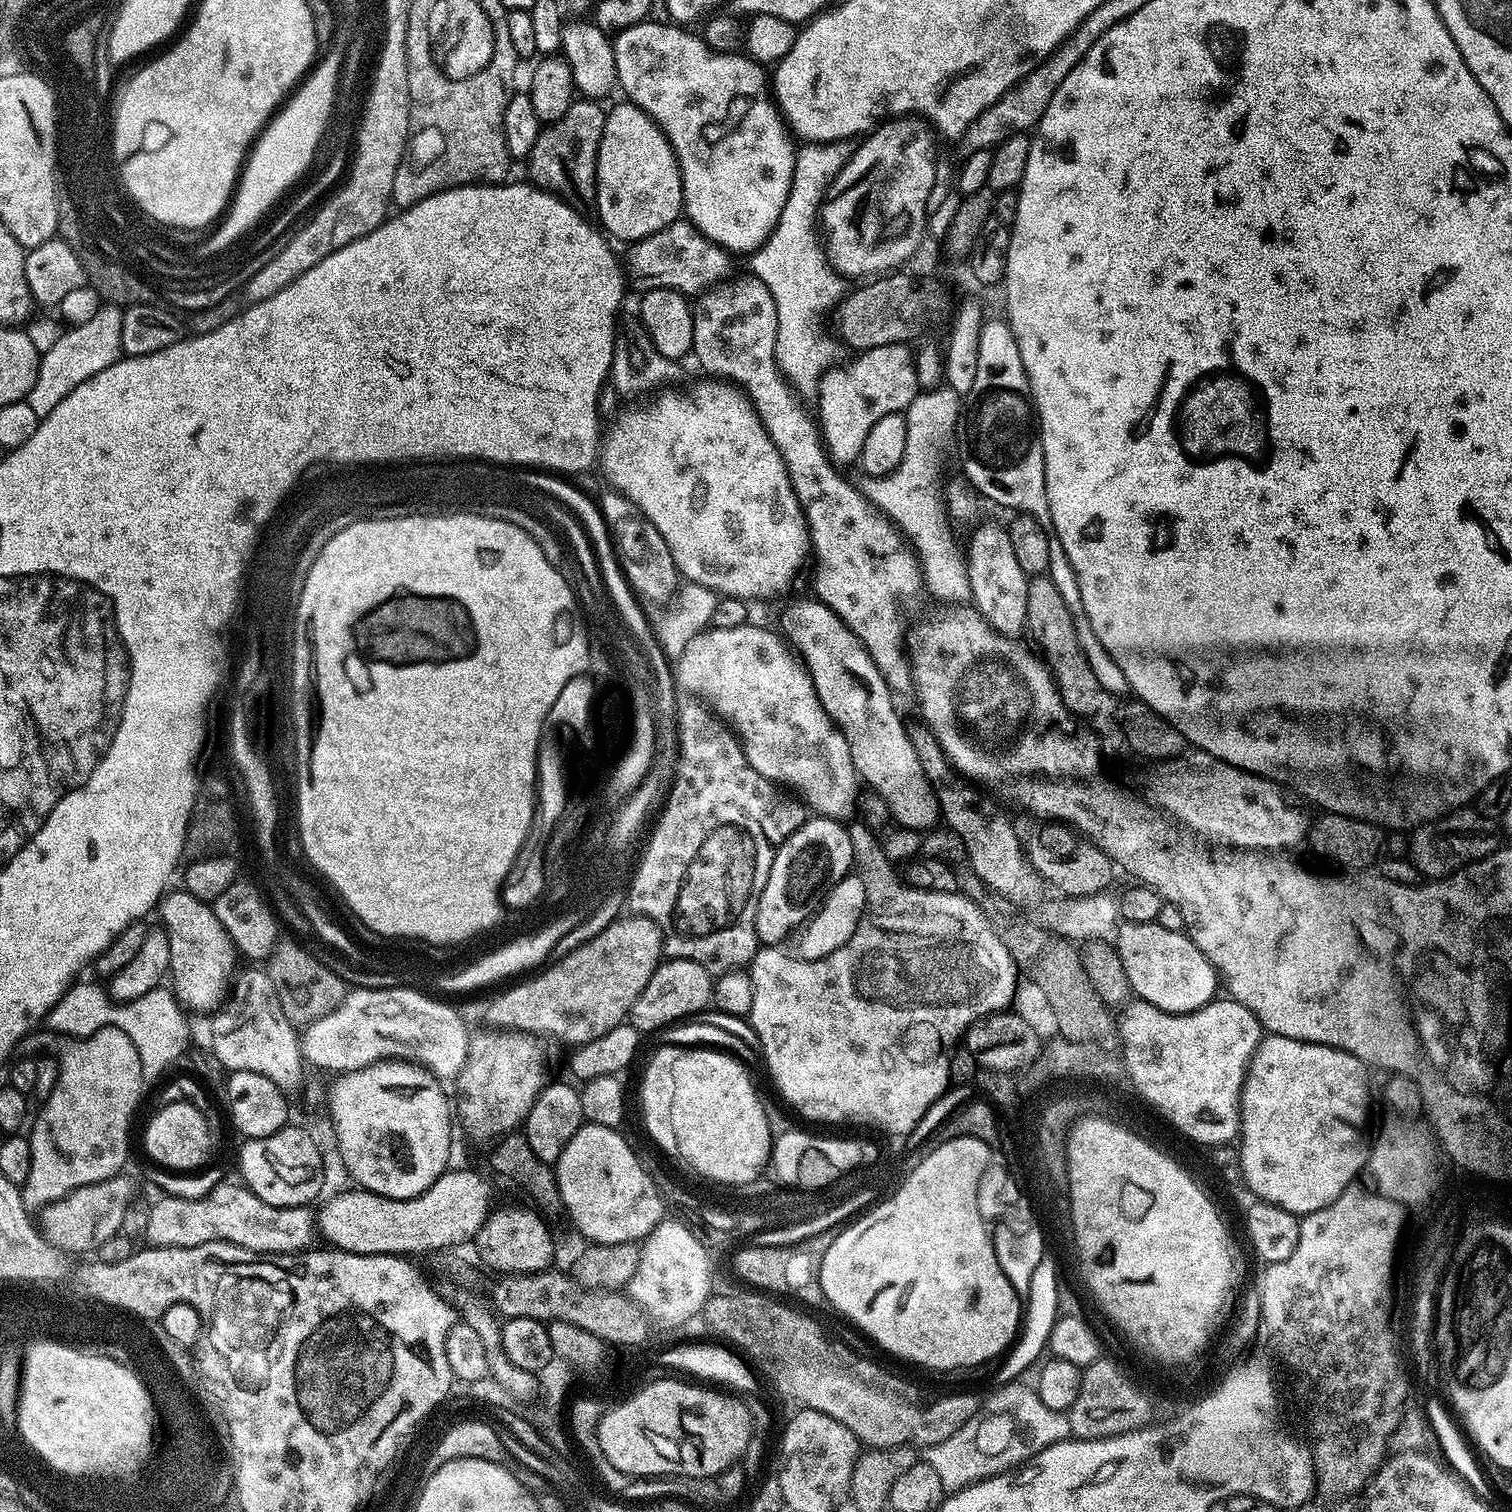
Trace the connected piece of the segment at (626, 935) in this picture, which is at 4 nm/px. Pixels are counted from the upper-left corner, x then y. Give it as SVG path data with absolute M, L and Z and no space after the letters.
M621 915L594 938L559 957L555 961L557 964L550 965L545 972L537 971L533 980L524 980L506 989L501 996L494 997L488 1008L487 1023L498 1028L535 1032L545 1037L557 1036L571 1046L585 1044L614 1030L627 1017L638 994L642 994L646 982L650 982L657 964L662 960L662 937L657 924L649 916L627 915Z

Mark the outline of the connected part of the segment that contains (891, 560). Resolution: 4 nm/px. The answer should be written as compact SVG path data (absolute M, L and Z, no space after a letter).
M751 274L740 276L737 280L730 279L724 278L699 293L692 317L694 322L692 352L700 359L701 366L708 371L705 373L725 378L746 389L746 395L756 407L765 430L770 434L776 449L782 454L784 464L788 467L788 477L794 494L804 507L804 517L808 523L808 535L814 556L820 559L820 569L816 572L815 599L830 610L834 610L834 614L838 614L838 618L842 618L845 626L860 639L870 654L874 666L878 666L878 670L883 674L889 688L911 689L912 672L905 649L902 647L906 640L906 624L900 621L900 595L903 592L914 591L919 584L921 587L922 565L915 551L902 543L902 537L895 525L868 503L868 499L863 496L855 483L843 480L836 473L837 465L826 455L813 417L811 420L807 410L802 405L796 404L797 397L793 389L780 375L780 370L776 366L778 310L774 306L770 290L758 277Z

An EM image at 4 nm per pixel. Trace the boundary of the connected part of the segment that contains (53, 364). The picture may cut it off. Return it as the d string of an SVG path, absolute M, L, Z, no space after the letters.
M101 305L91 320L67 329L58 343L41 355L38 381L26 401L34 414L44 419L75 386L88 381L99 370L104 370L121 357L122 316L123 311L119 307Z

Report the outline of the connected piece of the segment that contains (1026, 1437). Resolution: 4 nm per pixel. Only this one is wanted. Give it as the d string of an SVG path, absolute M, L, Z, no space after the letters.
M1013 1382L997 1387L996 1393L979 1405L979 1415L974 1415L966 1422L966 1426L959 1428L946 1442L938 1442L932 1448L925 1448L922 1452L923 1463L934 1468L934 1474L942 1482L945 1493L955 1494L971 1487L972 1484L980 1484L992 1476L1003 1476L1019 1469L1029 1463L1042 1450L1046 1450L1051 1444L1057 1444L1072 1436L1070 1422L1067 1415L1058 1410L1050 1410L1038 1398L1038 1394L1031 1387L1028 1388L1023 1382Z

